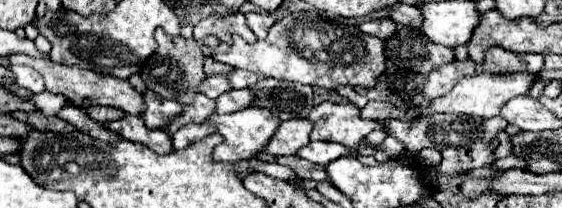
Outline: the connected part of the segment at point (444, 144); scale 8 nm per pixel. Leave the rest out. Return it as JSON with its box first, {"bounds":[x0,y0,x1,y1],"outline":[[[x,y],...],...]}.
{"bounds":[383,115,507,177],"outline":[[[429,115],[415,121],[399,121],[399,119],[387,119],[383,121],[383,131],[395,139],[399,139],[409,153],[419,153],[425,147],[433,147],[441,151],[443,163],[447,165],[447,175],[455,177],[461,171],[469,171],[473,167],[483,167],[493,161],[489,149],[489,141],[507,127],[507,121],[501,121],[501,117],[481,119],[481,121],[469,121],[469,117],[449,117],[449,115]]]}

